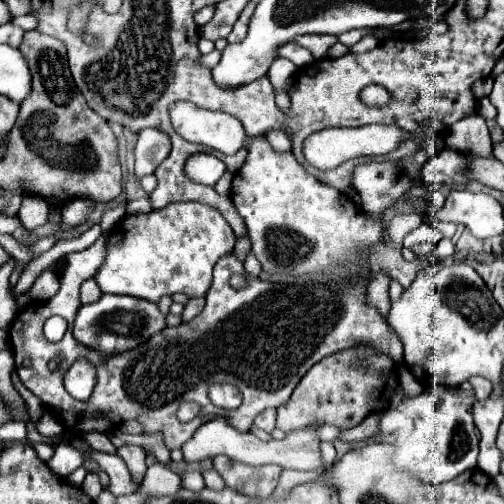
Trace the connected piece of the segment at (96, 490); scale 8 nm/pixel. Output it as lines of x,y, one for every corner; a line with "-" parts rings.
90,472
90,474
84,478
82,488
84,488
84,492
88,492
88,496
94,500
94,498
102,492
102,484
100,484
100,480
98,480
98,474

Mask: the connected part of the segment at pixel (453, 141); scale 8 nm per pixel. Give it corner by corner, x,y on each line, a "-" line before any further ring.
480,114
460,118
454,126
448,128
444,140
450,148
468,148
472,152
484,152
488,158
492,158
492,138

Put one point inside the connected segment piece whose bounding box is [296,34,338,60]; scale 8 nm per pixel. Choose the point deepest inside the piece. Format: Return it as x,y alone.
317,43

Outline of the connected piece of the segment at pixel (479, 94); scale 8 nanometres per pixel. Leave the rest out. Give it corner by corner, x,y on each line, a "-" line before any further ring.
492,78
478,80
478,82
472,86
472,94
474,94
474,98
478,98
478,100
484,98
484,96
488,96
490,90
492,90

